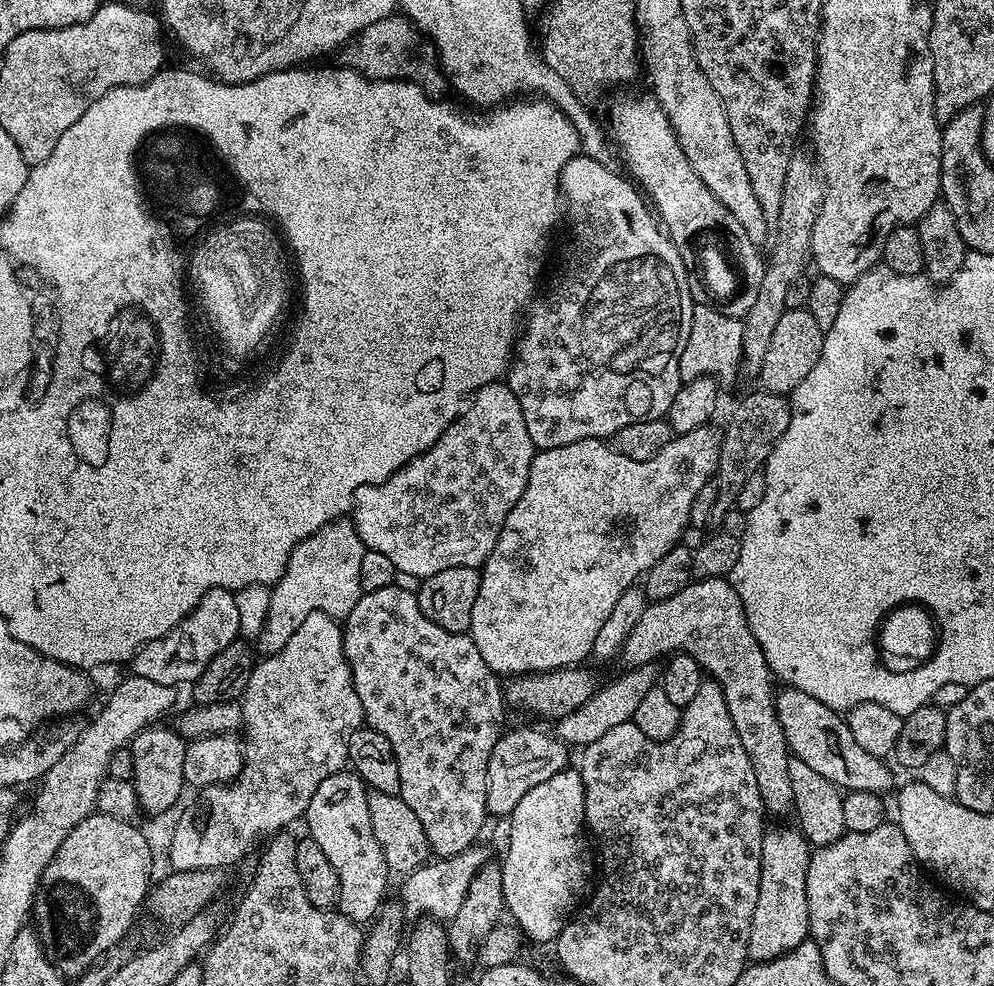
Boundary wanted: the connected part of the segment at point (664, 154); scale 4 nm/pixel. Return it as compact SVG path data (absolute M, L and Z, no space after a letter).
M655 98L647 99L624 100L613 110L612 128L610 124L611 139L618 147L619 153L621 150L624 154L624 160L629 168L627 171L635 183L643 189L650 200L652 198L651 203L654 208L656 203L655 211L658 216L660 211L659 219L673 244L684 244L684 240L688 240L688 232L696 232L696 228L708 228L708 224L716 224L716 228L720 228L720 232L724 232L724 236L732 240L732 252L736 252L736 256L740 256L740 264L744 264L744 276L748 276L748 288L740 292L740 300L732 304L728 315L742 318L758 298L758 286L762 286L765 257L762 252L760 256L761 249L750 242L750 234L742 230L738 218L734 218L734 214L730 214L730 210L726 210L726 206L722 206L722 202L714 198L706 182L702 182L702 178L694 174L694 166L690 166L682 146L678 146L678 138L662 106Z

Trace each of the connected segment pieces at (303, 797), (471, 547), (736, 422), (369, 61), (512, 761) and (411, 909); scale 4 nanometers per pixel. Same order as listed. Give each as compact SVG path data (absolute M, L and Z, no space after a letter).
M321 612L310 614L306 618L306 622L302 622L302 626L298 626L298 630L292 634L290 642L286 642L286 646L282 646L282 650L278 650L273 656L264 656L252 669L249 684L246 685L242 695L242 707L244 710L244 723L242 725L244 768L232 783L214 784L210 788L203 789L199 793L200 801L197 802L196 809L189 816L184 816L177 822L176 829L172 832L172 849L168 852L169 858L172 859L173 865L171 867L175 871L192 872L203 868L231 869L231 864L238 863L251 850L252 843L259 836L271 837L273 834L292 826L288 824L294 823L299 816L301 819L308 811L310 798L314 798L314 790L318 790L318 786L322 782L326 782L326 778L330 778L330 774L345 771L348 764L348 739L352 732L356 732L362 727L365 718L362 702L358 702L358 694L354 690L348 659L344 657L344 629L338 623L337 617L327 616Z
M507 383L486 384L467 401L460 417L441 434L438 442L403 464L381 484L363 484L352 501L350 519L362 538L365 549L373 548L394 562L397 573L415 578L433 576L438 570L454 566L480 568L494 550L502 526L526 490L532 459L537 447L526 430L522 406Z
M755 390L732 412L732 417L728 420L728 429L723 429L720 442L720 467L718 469L718 479L720 481L720 497L716 499L716 512L722 514L729 507L736 503L736 492L742 490L742 482L750 478L753 470L760 470L764 467L764 461L770 458L778 438L786 434L786 426L790 426L790 414L792 413L791 403L782 398L781 393Z
M404 14L384 16L378 22L366 26L355 37L347 52L347 63L374 80L410 80L428 90L438 87L442 81L441 69L436 65L438 57L435 44Z
M516 728L513 732L505 731L501 735L490 754L488 767L486 806L493 817L511 817L514 806L518 806L522 797L530 794L538 782L546 782L546 778L554 778L554 774L569 767L569 745L551 731L548 732L539 732L536 728Z
M476 844L466 851L459 852L456 856L440 858L413 870L403 880L405 880L400 894L401 905L404 910L413 916L428 915L441 922L452 920L458 914L458 909L465 901L466 894L475 874L487 863L490 856Z

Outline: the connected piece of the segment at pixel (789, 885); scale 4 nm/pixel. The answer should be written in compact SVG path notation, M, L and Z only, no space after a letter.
M799 827L776 828L765 831L760 859L758 906L750 922L748 960L763 962L773 960L809 939L808 907L806 906L806 870L810 845Z

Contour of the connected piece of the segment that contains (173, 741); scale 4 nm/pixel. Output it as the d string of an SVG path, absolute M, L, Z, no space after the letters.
M149 726L132 739L130 747L134 758L134 770L131 781L136 787L140 808L160 816L179 802L180 795L183 794L184 788L186 789L184 763L188 749L184 737L176 731L175 727L156 727L160 726Z

